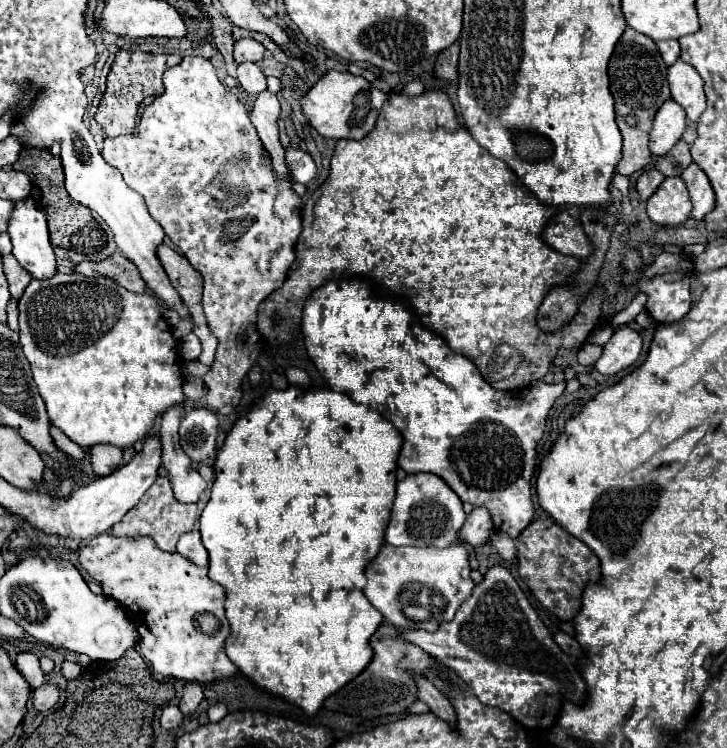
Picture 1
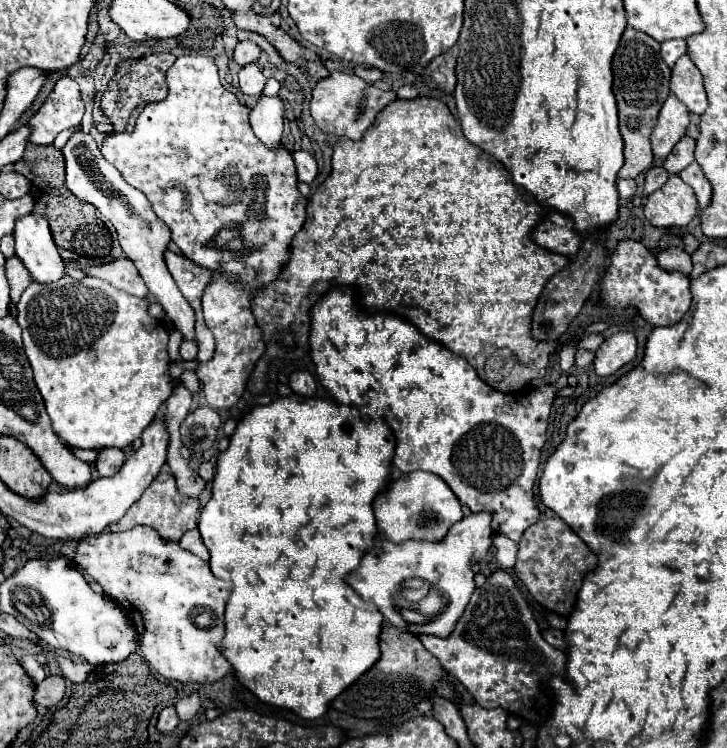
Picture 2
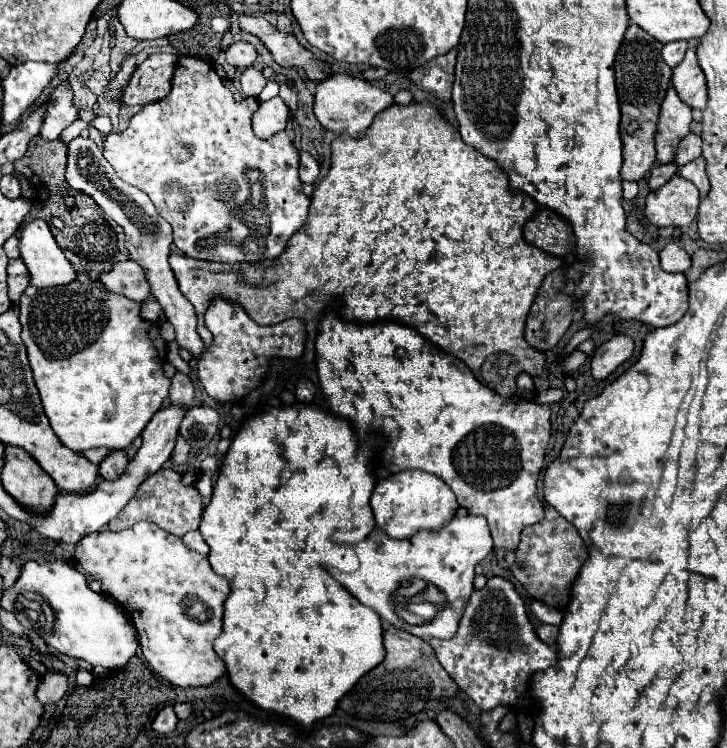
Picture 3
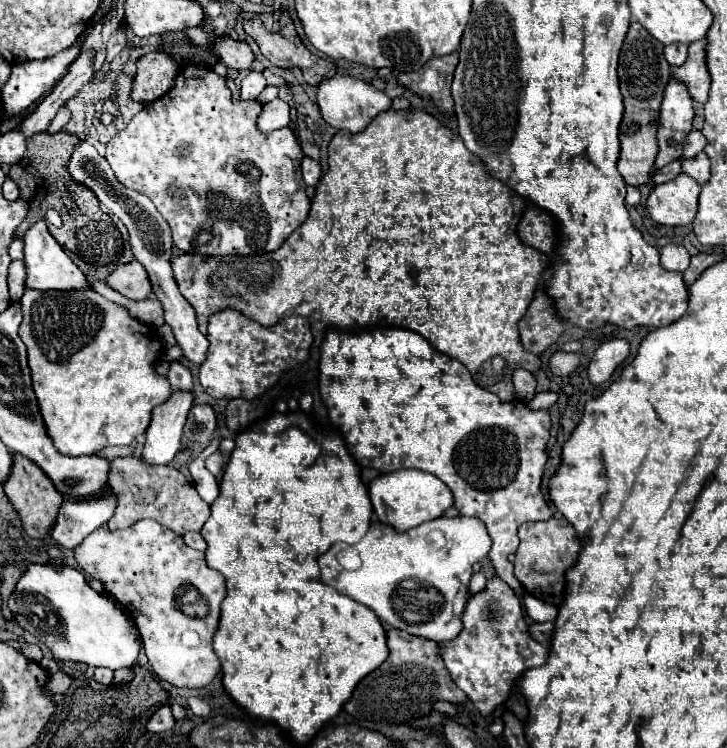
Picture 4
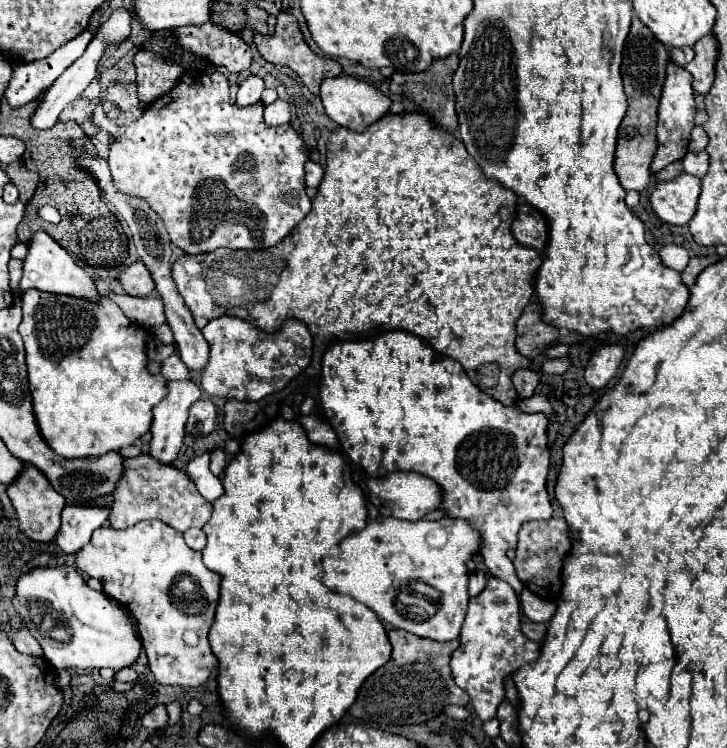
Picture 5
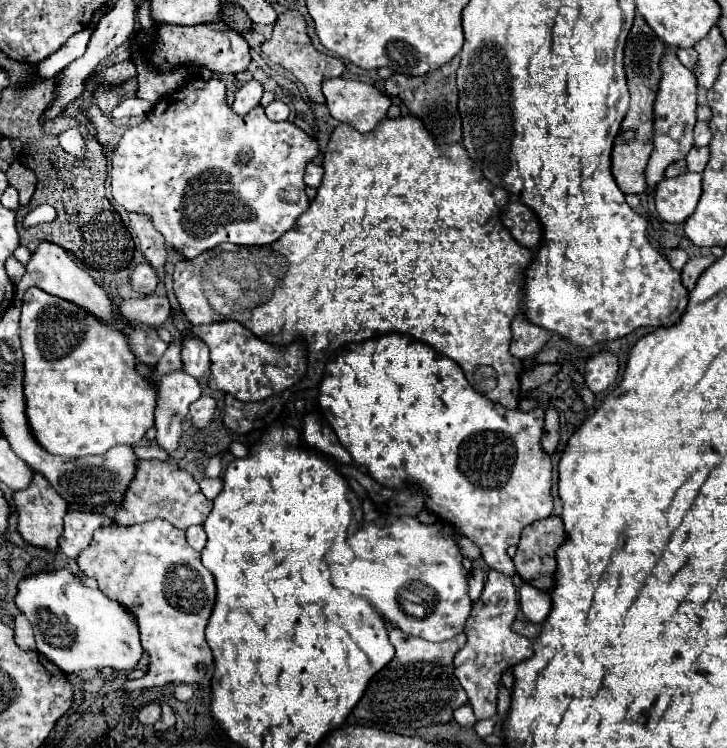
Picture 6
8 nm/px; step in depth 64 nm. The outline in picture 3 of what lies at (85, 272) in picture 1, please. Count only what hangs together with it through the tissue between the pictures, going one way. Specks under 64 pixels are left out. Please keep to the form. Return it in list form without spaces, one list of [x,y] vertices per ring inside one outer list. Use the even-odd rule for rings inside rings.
[[[134,260],[118,262],[110,272],[104,272],[100,280],[110,292],[122,294],[134,302],[144,302],[150,294],[144,270]]]

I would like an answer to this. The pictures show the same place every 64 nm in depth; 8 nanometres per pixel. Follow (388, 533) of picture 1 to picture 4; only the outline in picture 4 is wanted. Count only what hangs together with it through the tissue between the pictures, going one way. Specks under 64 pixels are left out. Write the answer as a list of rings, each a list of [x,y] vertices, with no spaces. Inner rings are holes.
[[[390,472],[378,476],[370,482],[368,492],[378,520],[400,528],[402,532],[404,528],[414,528],[422,522],[440,518],[442,512],[452,506],[452,492],[448,492],[448,488],[444,488],[436,476],[428,476],[426,472]]]

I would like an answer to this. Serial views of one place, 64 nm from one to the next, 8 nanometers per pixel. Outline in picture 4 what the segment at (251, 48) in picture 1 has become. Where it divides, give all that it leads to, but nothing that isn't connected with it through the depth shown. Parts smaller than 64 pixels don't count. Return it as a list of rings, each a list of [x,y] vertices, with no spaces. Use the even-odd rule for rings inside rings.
[[[218,36],[212,42],[212,52],[222,60],[226,68],[232,68],[232,70],[248,70],[254,62],[254,54],[250,46],[230,36]]]

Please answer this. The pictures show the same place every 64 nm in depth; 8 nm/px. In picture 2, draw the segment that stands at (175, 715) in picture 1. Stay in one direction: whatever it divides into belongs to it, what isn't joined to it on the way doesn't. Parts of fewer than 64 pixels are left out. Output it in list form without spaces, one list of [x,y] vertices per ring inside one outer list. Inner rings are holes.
[[[168,706],[168,708],[164,708],[164,710],[160,712],[158,722],[156,722],[156,728],[158,728],[160,732],[172,732],[172,730],[178,726],[178,722],[180,722],[180,718],[176,716],[174,706]]]

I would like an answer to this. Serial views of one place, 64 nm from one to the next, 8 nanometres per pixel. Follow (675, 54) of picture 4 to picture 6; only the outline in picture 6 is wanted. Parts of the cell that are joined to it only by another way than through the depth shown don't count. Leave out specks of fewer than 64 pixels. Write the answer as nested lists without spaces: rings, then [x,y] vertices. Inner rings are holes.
[[[688,48],[688,50],[678,50],[678,58],[680,62],[686,66],[686,68],[694,68],[698,64],[698,52],[694,48]]]

